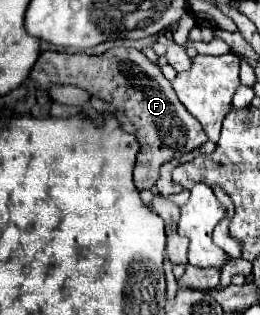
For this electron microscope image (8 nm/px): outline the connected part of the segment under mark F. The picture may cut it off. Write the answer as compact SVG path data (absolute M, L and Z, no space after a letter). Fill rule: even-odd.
M113 47L103 55L95 55L95 67L89 67L87 61L89 57L85 55L43 51L29 77L35 87L45 93L49 93L51 85L75 85L85 89L89 95L99 97L129 117L129 121L135 125L135 135L139 141L139 153L133 169L133 181L139 191L151 189L155 185L159 167L165 161L207 143L207 135L203 133L201 123L197 123L197 119L185 111L171 83L161 75L161 69L139 49Z

